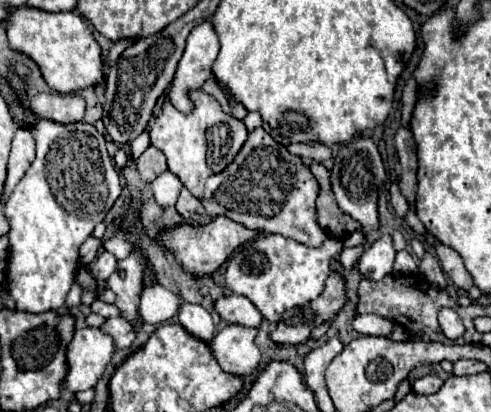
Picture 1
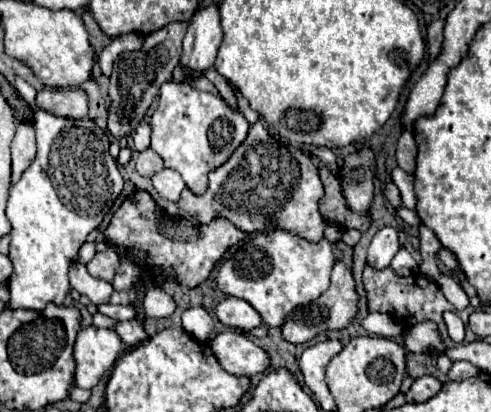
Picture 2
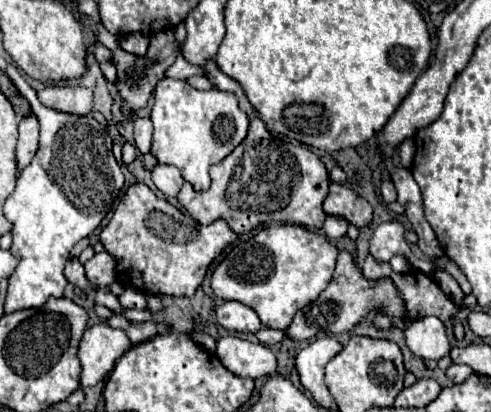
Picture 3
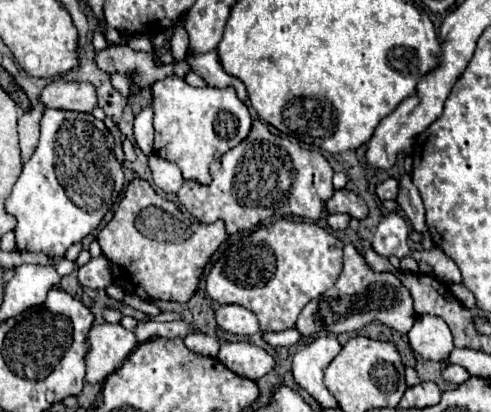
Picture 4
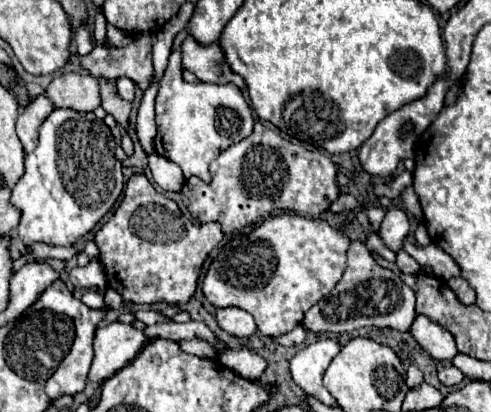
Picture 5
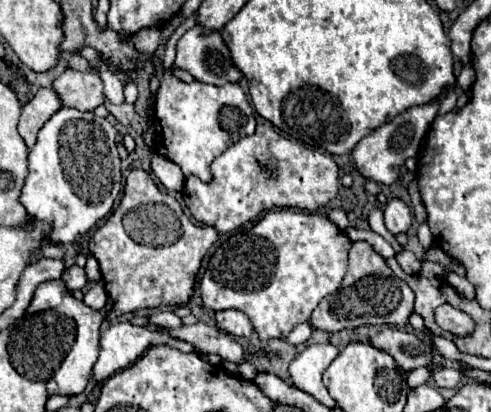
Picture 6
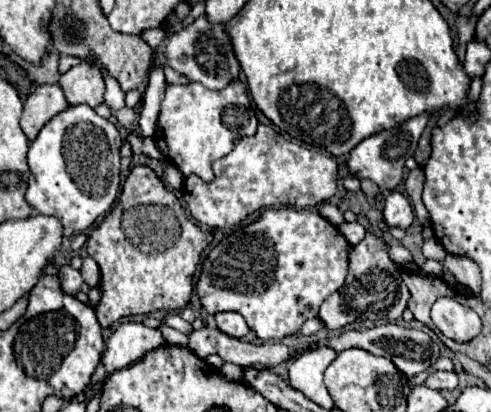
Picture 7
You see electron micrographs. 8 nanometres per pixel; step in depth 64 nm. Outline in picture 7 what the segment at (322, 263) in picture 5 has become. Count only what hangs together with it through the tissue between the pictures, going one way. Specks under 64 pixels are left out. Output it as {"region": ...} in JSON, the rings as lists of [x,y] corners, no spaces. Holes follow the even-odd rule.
{"region":[[[268,208],[256,222],[234,230],[208,252],[196,284],[196,294],[208,314],[228,310],[240,312],[258,338],[262,338],[264,342],[280,340],[284,336],[296,334],[306,320],[316,316],[326,296],[342,288],[348,272],[348,250],[350,246],[340,230],[324,220],[318,212],[296,208]]]}

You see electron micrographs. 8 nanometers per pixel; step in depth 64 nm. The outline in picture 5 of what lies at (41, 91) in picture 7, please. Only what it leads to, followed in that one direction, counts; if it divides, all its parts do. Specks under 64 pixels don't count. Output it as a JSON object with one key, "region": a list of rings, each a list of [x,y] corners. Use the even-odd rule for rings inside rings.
{"region":[[[42,92],[20,114],[18,124],[16,124],[16,132],[18,132],[18,138],[24,144],[26,154],[30,154],[36,148],[36,144],[38,144],[38,128],[42,126],[42,122],[48,118],[48,114],[52,110],[54,110],[52,100],[48,100],[46,92]]]}

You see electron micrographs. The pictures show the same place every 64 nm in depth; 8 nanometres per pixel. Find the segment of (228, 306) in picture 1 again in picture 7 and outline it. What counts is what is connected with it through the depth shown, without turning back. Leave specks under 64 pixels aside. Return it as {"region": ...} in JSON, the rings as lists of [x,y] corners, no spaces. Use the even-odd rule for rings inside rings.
{"region":[[[220,312],[220,314],[216,314],[216,324],[218,324],[220,332],[224,332],[232,338],[244,338],[250,332],[246,320],[238,312]]]}

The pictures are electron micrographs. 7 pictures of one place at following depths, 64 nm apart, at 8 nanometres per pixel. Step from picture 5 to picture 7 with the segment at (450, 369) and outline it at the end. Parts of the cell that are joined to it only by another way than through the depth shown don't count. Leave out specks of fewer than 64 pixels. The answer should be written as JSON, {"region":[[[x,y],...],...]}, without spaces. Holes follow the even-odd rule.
{"region":[[[432,372],[424,384],[436,390],[454,390],[458,386],[458,376],[454,372]]]}

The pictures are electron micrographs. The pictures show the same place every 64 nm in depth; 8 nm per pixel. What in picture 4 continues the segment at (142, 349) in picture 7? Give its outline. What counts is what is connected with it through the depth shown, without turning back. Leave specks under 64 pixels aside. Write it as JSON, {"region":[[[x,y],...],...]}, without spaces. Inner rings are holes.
{"region":[[[100,324],[90,330],[90,352],[86,356],[86,382],[104,382],[138,346],[136,334],[120,324]],[[188,334],[184,338],[184,344],[188,350],[192,352],[200,352],[202,356],[216,356],[218,354],[218,340],[208,336],[208,334]]]}

